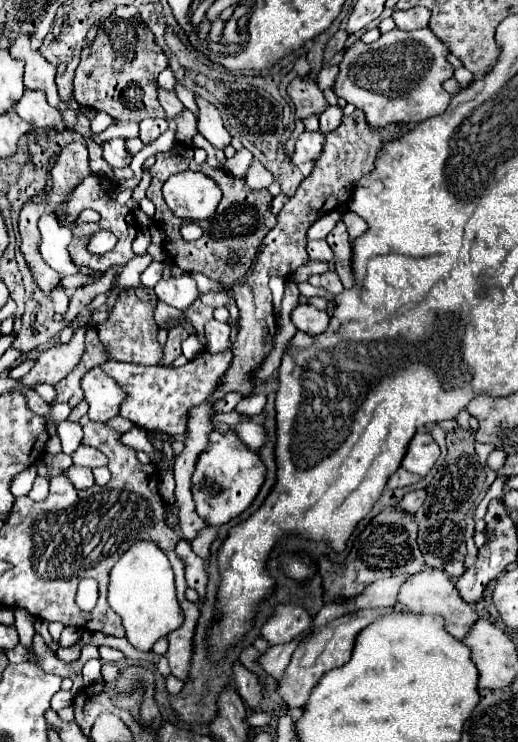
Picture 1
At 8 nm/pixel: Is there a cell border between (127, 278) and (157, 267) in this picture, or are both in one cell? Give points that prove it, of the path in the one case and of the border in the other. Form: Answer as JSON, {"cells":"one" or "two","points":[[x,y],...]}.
{"cells":"two","points":[[142,285],[140,277],[142,273],[149,267],[152,261]]}

